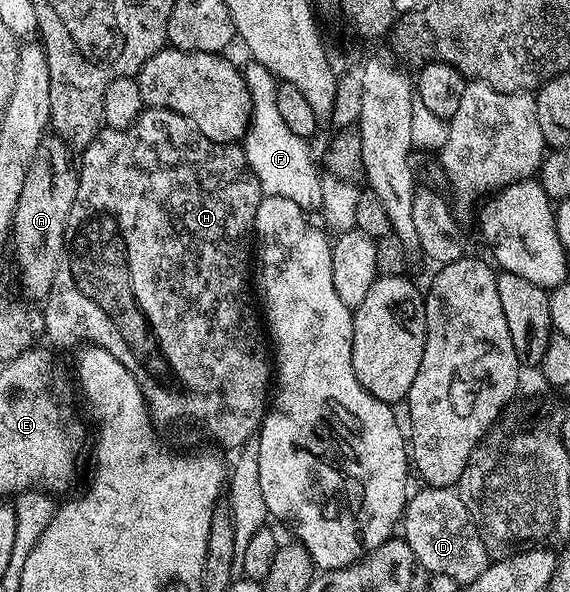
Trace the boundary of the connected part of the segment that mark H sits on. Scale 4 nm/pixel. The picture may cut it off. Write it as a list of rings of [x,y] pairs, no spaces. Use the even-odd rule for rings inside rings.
[[[148,106],[129,128],[101,128],[94,142],[83,148],[81,156],[84,157],[78,160],[77,196],[65,226],[63,256],[54,274],[53,285],[42,304],[43,335],[46,340],[48,336],[47,343],[68,348],[71,344],[87,342],[114,354],[114,358],[118,358],[118,362],[122,362],[122,366],[134,374],[134,384],[142,390],[153,424],[201,424],[221,444],[221,449],[243,448],[257,435],[270,400],[270,348],[262,331],[262,320],[253,293],[252,296],[248,293],[248,251],[254,248],[256,215],[262,193],[243,147],[236,142],[214,142],[186,118],[182,118],[182,114],[169,108]]]

